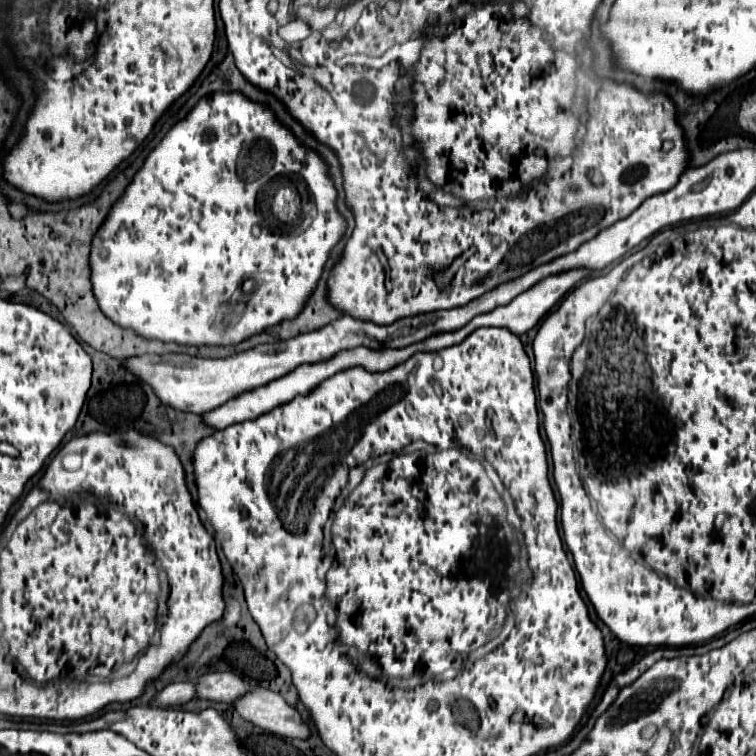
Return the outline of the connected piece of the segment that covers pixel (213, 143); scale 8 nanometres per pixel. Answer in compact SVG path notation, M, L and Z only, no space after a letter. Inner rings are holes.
M217 91L211 93L183 117L179 119L161 139L161 143L147 155L143 167L135 173L131 183L125 187L123 195L117 199L117 203L111 205L105 221L101 227L95 231L95 237L91 239L91 255L89 255L89 267L91 267L91 285L93 285L93 295L99 303L99 309L107 319L111 319L115 325L123 329L131 329L137 335L145 335L145 339L155 339L161 343L179 343L179 345L193 345L193 347L203 347L203 345L239 345L245 339L251 339L253 335L263 333L267 327L275 327L275 323L295 319L299 311L303 309L303 303L311 297L311 291L315 291L323 267L329 261L329 255L333 247L343 239L347 231L347 221L345 217L337 211L337 187L329 175L329 165L327 161L313 149L309 149L305 143L277 119L275 111L267 103L251 101L247 95L241 91ZM281 173L297 173L305 179L313 203L317 207L317 215L311 221L305 231L293 235L291 223L277 223L273 215L261 215L259 213L259 203L257 203L257 193L259 189L271 181L271 177L281 175Z

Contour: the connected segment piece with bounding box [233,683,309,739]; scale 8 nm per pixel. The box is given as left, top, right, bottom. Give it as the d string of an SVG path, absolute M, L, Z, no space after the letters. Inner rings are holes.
M253 683L247 693L235 699L233 707L245 721L269 733L291 737L291 739L309 737L309 729L301 721L301 715L295 711L295 707L287 705L279 693L261 687L259 683Z

